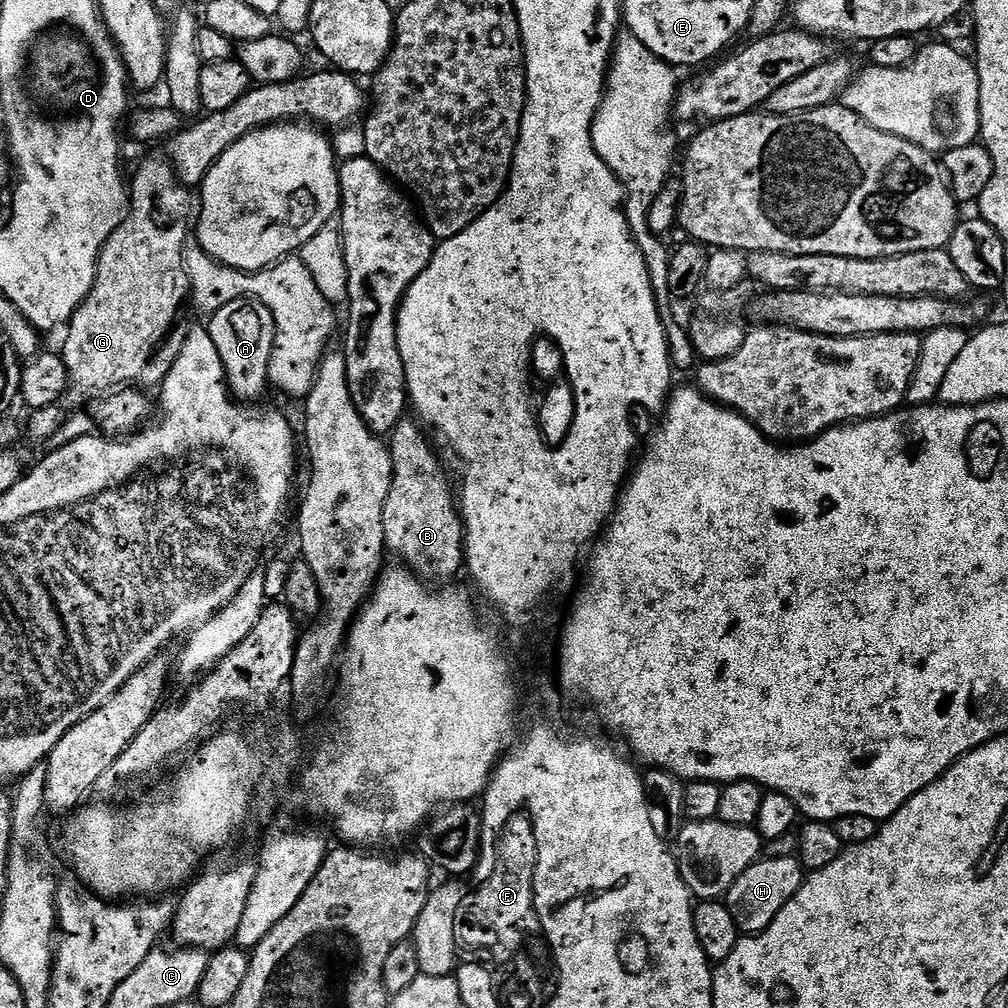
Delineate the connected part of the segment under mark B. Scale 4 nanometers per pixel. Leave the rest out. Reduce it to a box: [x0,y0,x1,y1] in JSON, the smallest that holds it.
[382,418,464,582]

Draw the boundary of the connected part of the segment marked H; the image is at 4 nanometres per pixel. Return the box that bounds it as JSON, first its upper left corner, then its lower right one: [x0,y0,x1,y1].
[722,856,806,934]

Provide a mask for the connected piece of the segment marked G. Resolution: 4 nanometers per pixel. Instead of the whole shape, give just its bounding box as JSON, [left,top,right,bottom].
[62,159,194,396]

